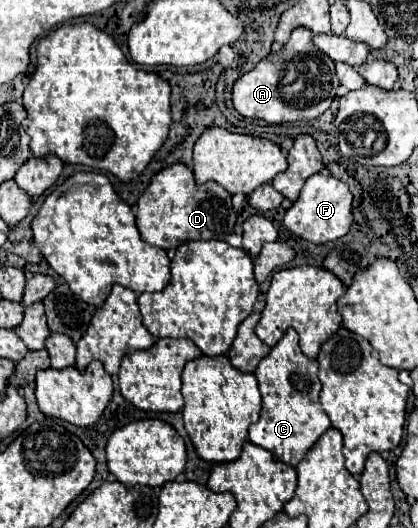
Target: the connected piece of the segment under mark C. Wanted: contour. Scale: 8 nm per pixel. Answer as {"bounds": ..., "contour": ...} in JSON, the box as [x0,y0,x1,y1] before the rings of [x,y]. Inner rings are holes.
{"bounds":[250,330,330,466],"contour":[[[288,330],[270,354],[264,356],[256,368],[256,378],[262,392],[262,412],[260,420],[250,426],[250,440],[270,452],[290,466],[296,466],[308,448],[330,428],[330,418],[324,414],[318,404],[320,380],[318,380],[318,362],[304,356],[298,346],[298,332]]]}

